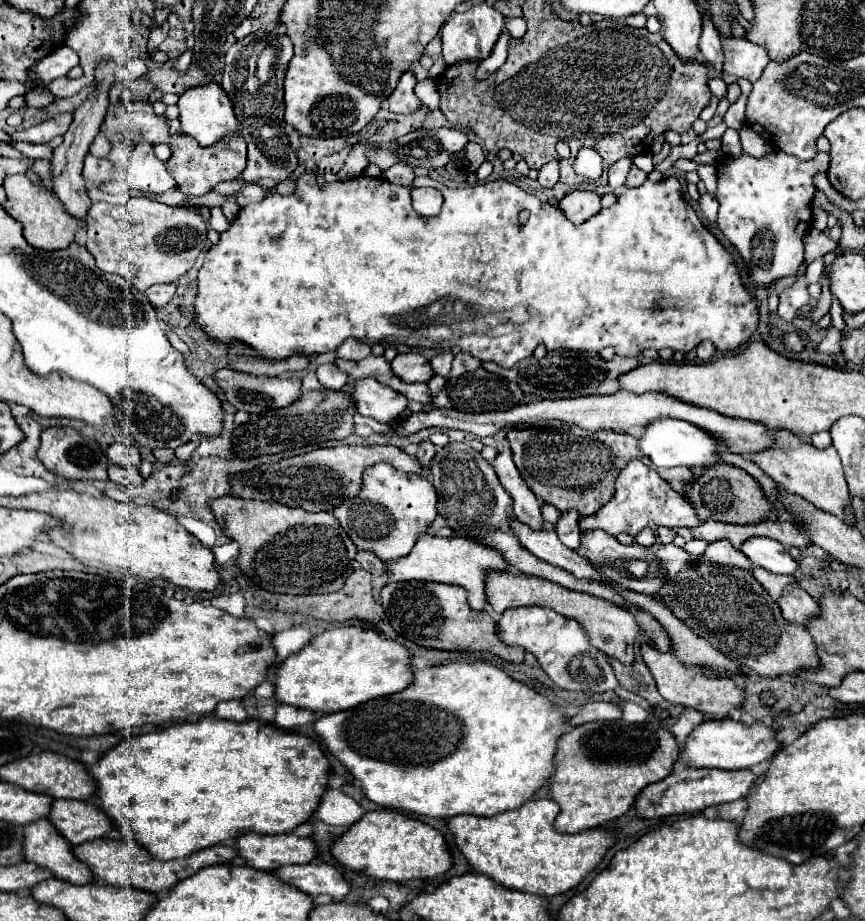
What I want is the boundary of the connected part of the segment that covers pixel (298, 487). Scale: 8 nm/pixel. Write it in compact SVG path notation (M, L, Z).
M339 445L333 449L317 449L299 457L285 459L283 463L271 463L259 465L251 471L239 473L233 477L233 495L243 499L261 499L261 501L275 501L287 507L301 507L305 511L333 511L339 507L345 499L357 497L357 493L363 487L363 471L365 467L371 467L379 461L391 463L395 469L423 475L425 469L421 463L407 455L405 451L389 445L369 445L369 447L351 447L351 445Z

